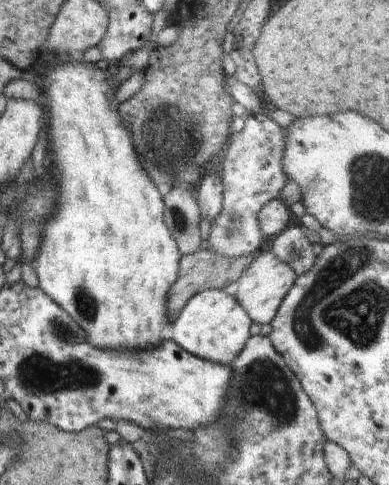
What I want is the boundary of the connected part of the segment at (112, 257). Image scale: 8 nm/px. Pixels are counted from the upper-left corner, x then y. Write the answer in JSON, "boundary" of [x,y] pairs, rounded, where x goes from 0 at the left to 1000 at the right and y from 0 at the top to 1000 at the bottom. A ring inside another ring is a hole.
{"boundary":[[[144,111],[139,122],[123,126],[111,153],[98,155],[103,179],[116,196],[111,229],[123,225],[123,287],[129,287],[129,328],[134,328],[136,373],[141,381],[144,435],[113,458],[103,478],[100,511],[85,534],[85,551],[100,575],[100,594],[111,596],[159,637],[185,652],[185,658],[221,680],[234,705],[254,718],[303,720],[329,718],[357,722],[380,713],[406,711],[424,695],[419,678],[437,670],[429,662],[429,608],[437,592],[455,573],[455,559],[465,538],[452,495],[442,489],[427,458],[422,456],[424,423],[419,402],[404,381],[391,377],[380,357],[365,348],[360,328],[344,307],[342,274],[319,243],[306,235],[306,216],[290,206],[306,175],[290,173],[278,159],[283,151],[247,138],[237,128],[203,124],[203,113],[180,113],[165,122],[159,111]],[[221,530],[252,530],[252,551],[231,542]]]}

